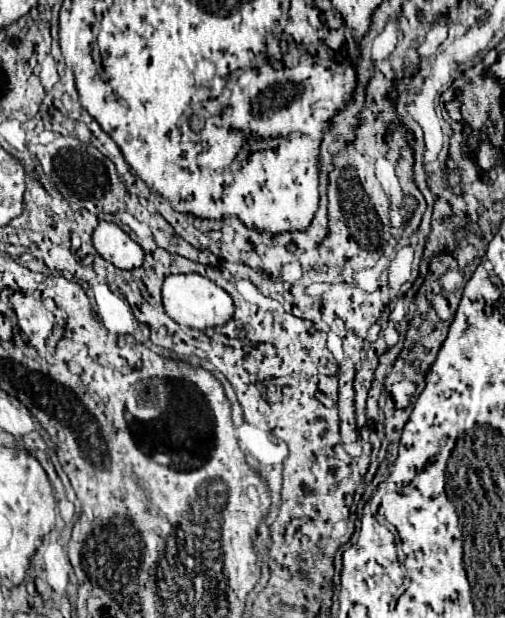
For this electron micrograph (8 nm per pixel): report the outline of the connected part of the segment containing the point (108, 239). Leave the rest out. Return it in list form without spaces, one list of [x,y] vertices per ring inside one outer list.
[[[100,222],[92,240],[98,254],[120,270],[134,270],[144,262],[142,246],[136,244],[118,224]]]

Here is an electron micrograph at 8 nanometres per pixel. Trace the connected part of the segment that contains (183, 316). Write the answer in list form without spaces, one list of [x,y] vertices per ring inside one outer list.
[[[200,274],[168,276],[164,280],[162,300],[164,300],[164,308],[166,308],[168,316],[174,322],[178,322],[182,326],[196,328],[196,330],[224,326],[234,316],[234,300],[232,300],[232,296],[226,290],[222,290],[220,286],[216,286],[212,280],[208,280],[208,278],[200,276]]]

